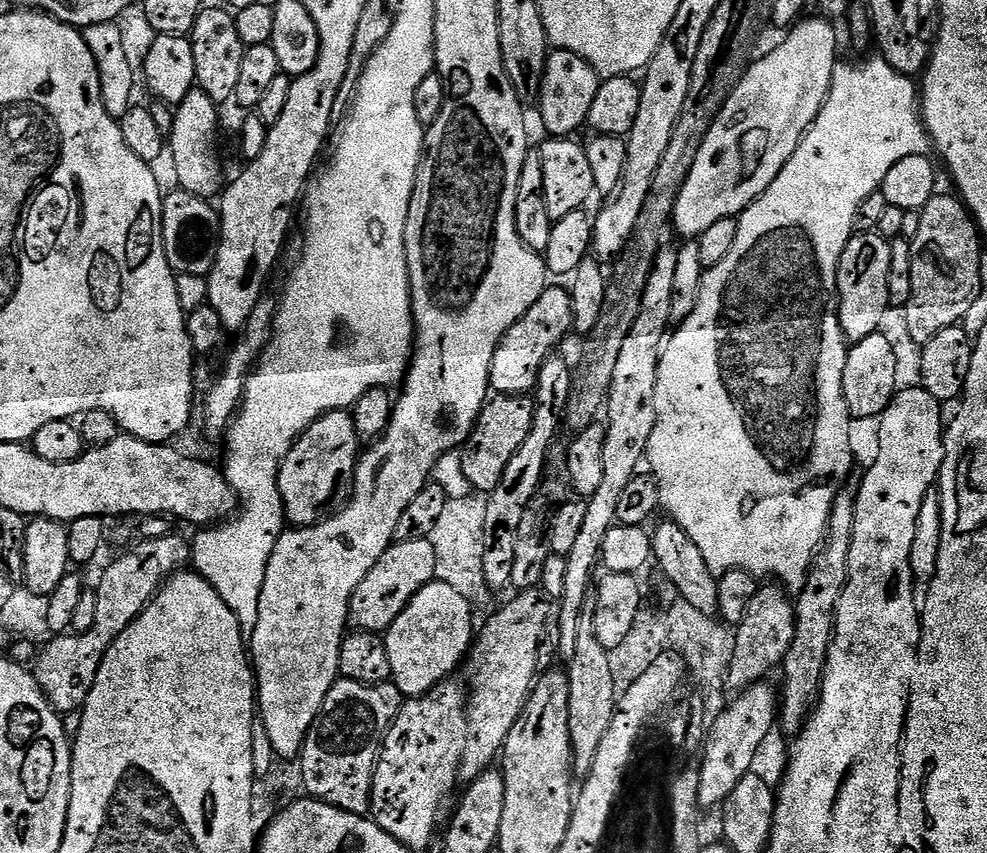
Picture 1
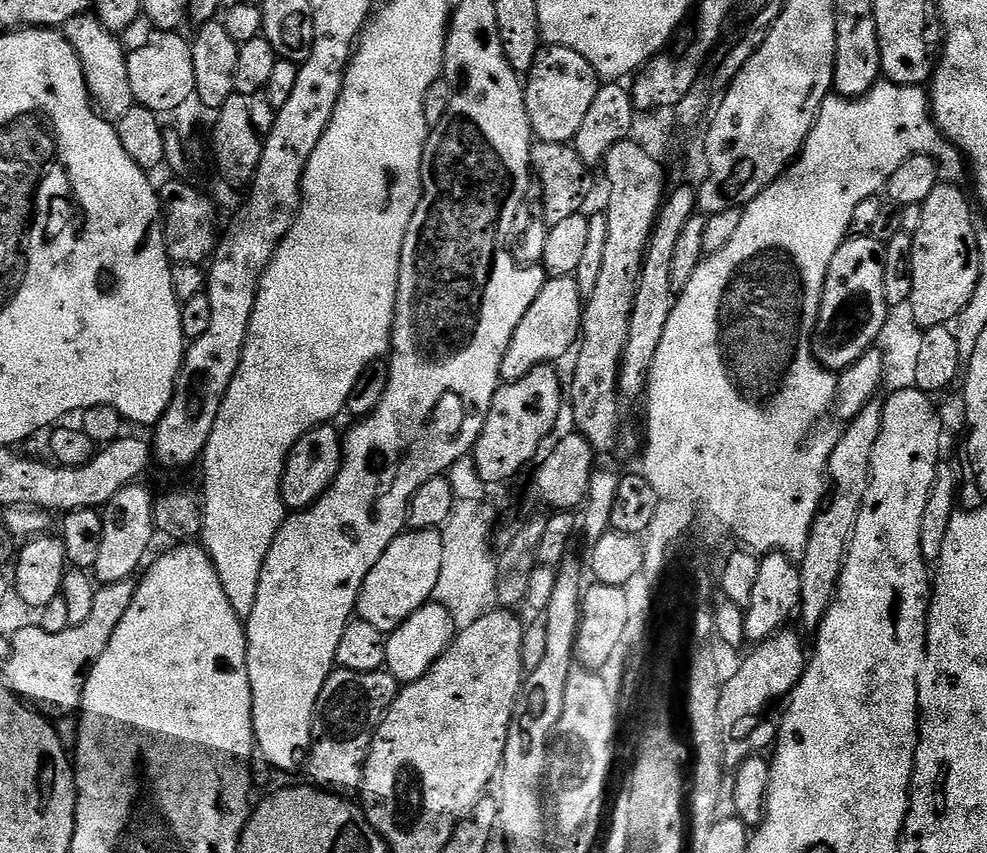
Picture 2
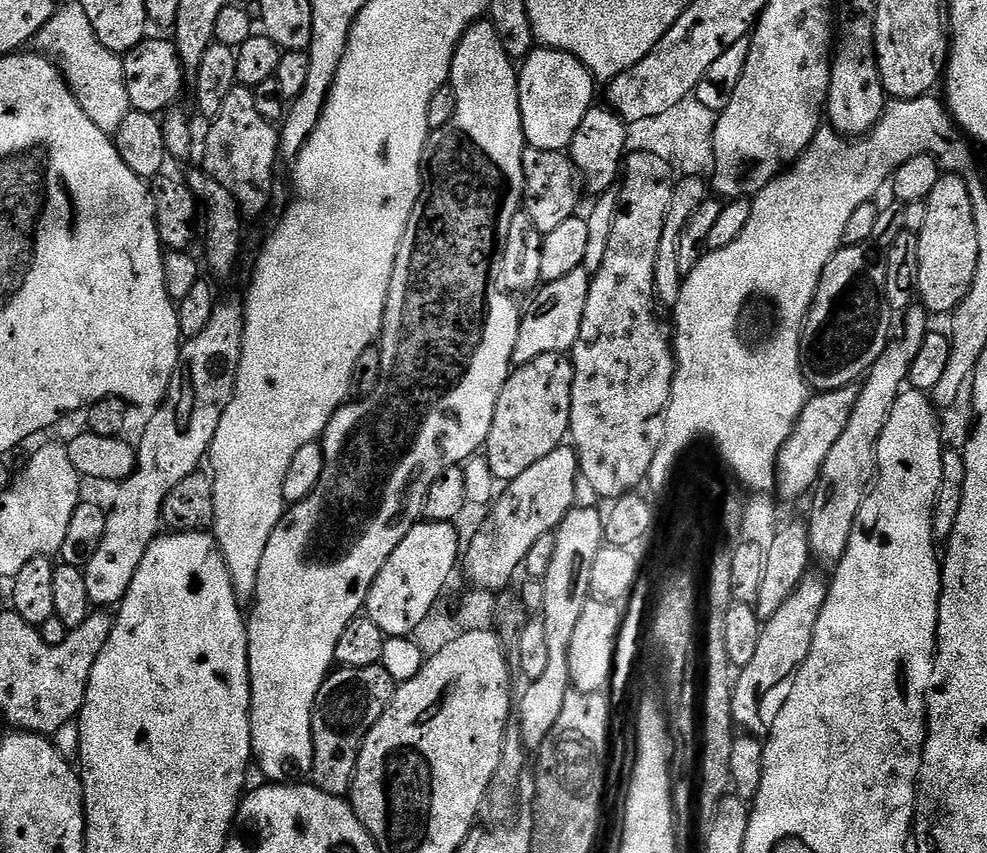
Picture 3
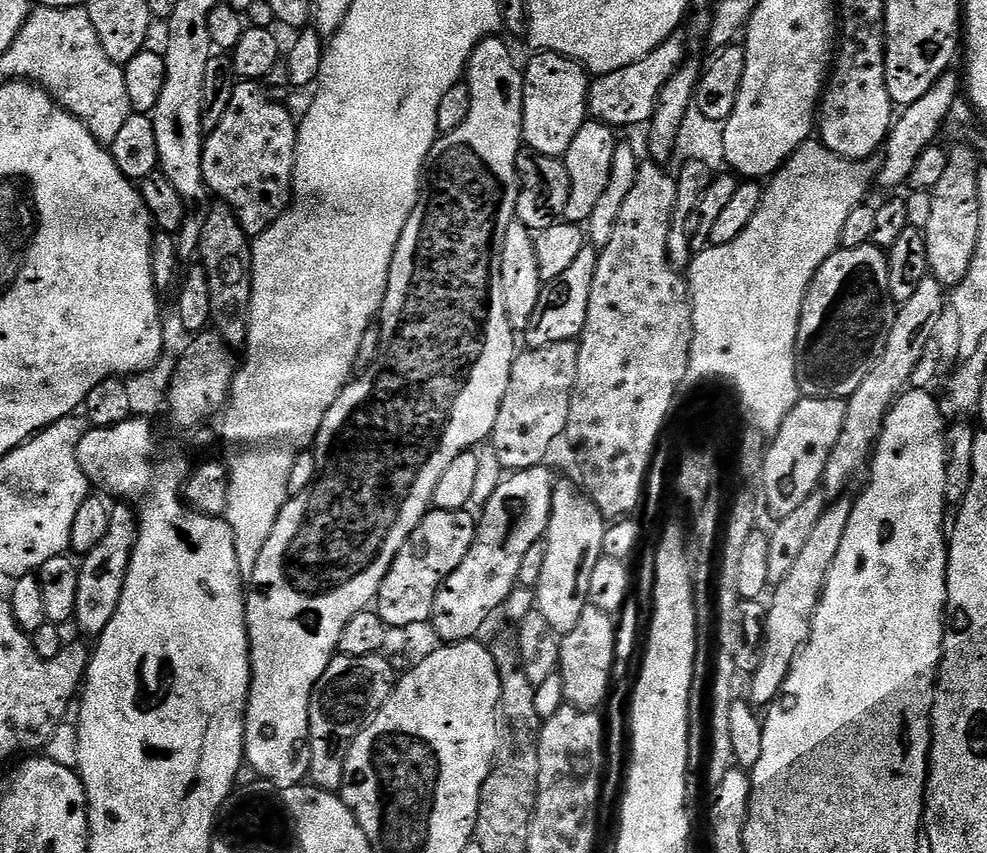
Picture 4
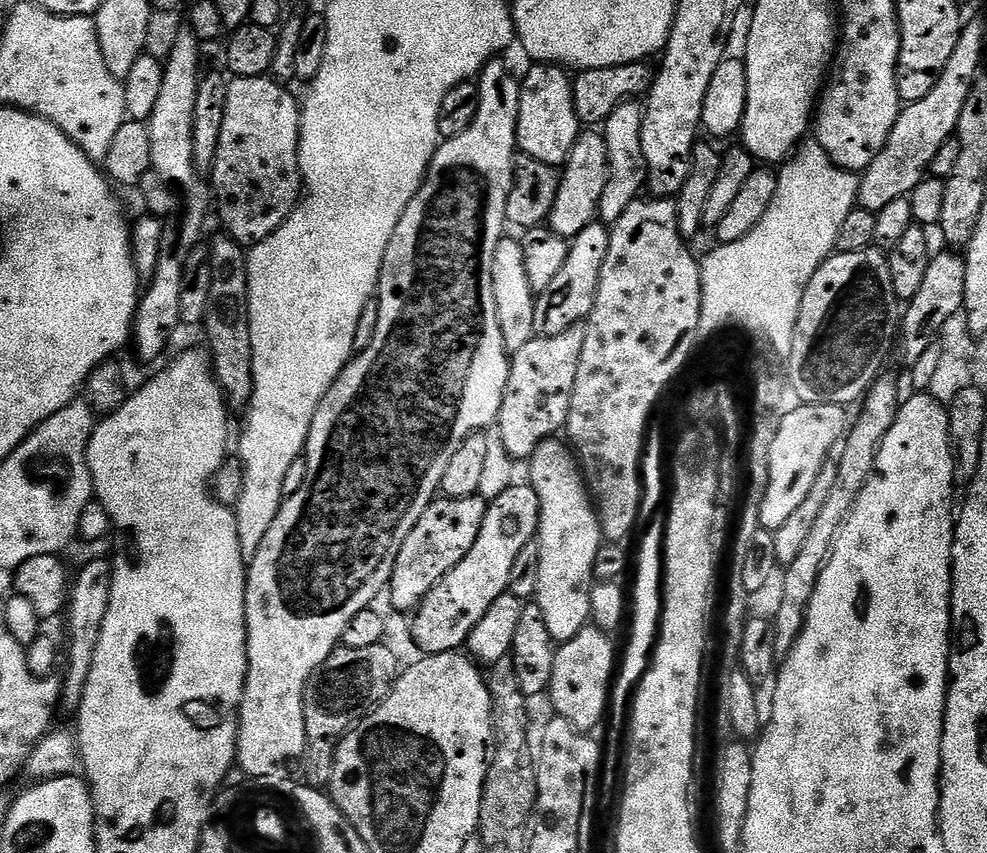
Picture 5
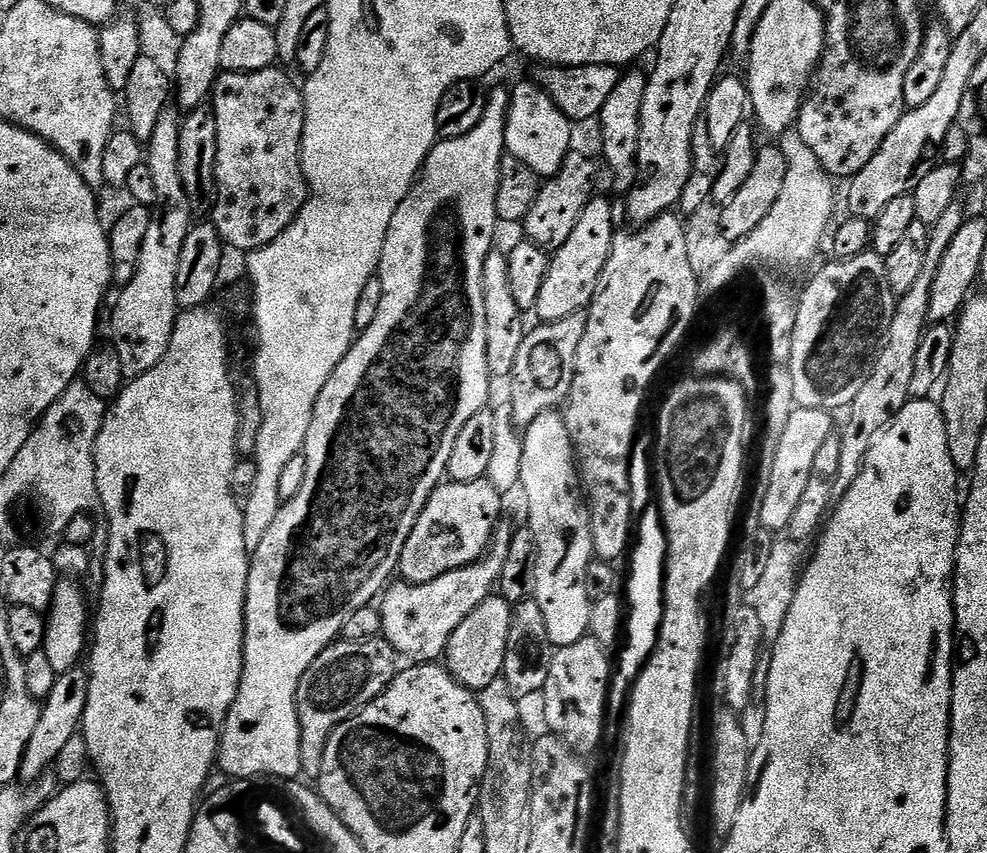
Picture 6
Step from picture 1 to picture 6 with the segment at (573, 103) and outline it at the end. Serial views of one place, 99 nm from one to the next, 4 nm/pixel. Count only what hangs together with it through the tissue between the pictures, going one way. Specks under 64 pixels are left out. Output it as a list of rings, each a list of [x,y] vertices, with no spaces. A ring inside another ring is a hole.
[[[524,80],[511,89],[508,98],[508,115],[504,117],[504,147],[507,155],[518,158],[541,178],[557,176],[564,168],[564,160],[573,151],[573,121],[560,113],[558,106],[539,84]]]

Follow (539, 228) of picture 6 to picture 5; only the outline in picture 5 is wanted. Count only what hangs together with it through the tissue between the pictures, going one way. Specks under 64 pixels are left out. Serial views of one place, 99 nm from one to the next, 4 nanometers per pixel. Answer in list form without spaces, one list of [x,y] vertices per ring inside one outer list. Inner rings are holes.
[[[596,130],[581,131],[580,137],[568,156],[567,164],[563,165],[560,185],[554,198],[552,212],[546,224],[555,236],[571,238],[577,236],[586,226],[590,226],[600,211],[602,190],[606,190],[608,181],[608,155],[603,135]]]

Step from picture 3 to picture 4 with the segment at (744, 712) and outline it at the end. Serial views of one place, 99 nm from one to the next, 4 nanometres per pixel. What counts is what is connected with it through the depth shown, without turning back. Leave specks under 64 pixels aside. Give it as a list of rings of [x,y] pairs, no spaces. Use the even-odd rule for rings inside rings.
[[[840,498],[836,504],[829,507],[818,518],[818,526],[814,526],[810,534],[810,542],[806,542],[798,562],[794,562],[794,570],[780,584],[771,589],[772,605],[768,608],[768,617],[764,620],[764,653],[762,662],[756,672],[751,673],[752,697],[751,703],[756,706],[771,705],[780,695],[782,686],[790,674],[790,666],[796,660],[796,655],[804,648],[804,644],[812,633],[812,619],[820,605],[824,587],[828,581],[830,568],[834,566],[834,558],[838,558],[838,546],[842,546],[842,538],[846,534],[846,526],[852,517],[853,501]]]

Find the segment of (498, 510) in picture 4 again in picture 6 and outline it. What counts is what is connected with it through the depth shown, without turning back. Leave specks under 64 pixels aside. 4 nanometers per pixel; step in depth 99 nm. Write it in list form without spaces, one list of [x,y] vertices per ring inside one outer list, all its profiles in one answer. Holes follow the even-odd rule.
[[[508,518],[501,519],[486,555],[473,564],[450,570],[434,578],[434,582],[392,582],[385,587],[378,600],[384,627],[382,636],[391,642],[396,653],[403,659],[405,656],[408,662],[436,662],[447,653],[454,630],[458,630],[458,626],[462,626],[462,622],[466,622],[466,618],[470,618],[470,614],[474,614],[474,610],[478,610],[499,585],[506,554],[510,554],[513,531],[514,524]]]

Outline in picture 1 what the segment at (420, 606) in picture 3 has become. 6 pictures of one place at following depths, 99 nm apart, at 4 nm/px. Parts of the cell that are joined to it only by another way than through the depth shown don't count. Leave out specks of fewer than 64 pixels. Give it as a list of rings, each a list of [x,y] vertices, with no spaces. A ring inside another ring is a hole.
[[[429,539],[401,540],[378,558],[374,570],[362,578],[358,590],[348,601],[348,618],[353,629],[361,632],[387,633],[389,626],[427,584],[436,579],[434,546]]]

